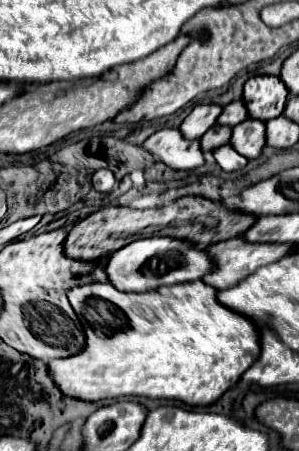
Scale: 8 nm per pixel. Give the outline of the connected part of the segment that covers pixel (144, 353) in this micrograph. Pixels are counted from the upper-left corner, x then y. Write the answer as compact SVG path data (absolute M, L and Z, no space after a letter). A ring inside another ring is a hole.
M109 282L69 290L69 302L85 332L85 348L69 358L47 362L51 380L63 396L85 402L145 396L181 400L189 406L213 404L257 360L259 350L253 322L221 306L215 294L217 290L203 282L163 286L149 294L119 292ZM137 304L149 306L155 320L139 316Z

